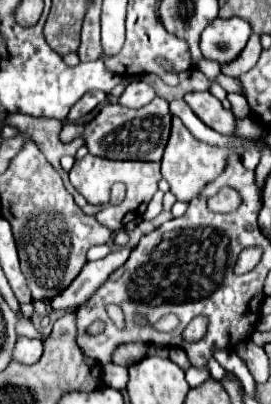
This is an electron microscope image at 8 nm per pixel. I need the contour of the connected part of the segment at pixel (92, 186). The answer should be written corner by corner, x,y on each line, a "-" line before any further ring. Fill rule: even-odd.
85,155
83,159
77,159
73,169
69,171
71,177
71,185
93,205
101,205
109,201
109,191
111,185
115,181
125,183
127,187
127,195
123,199
123,203
113,205
109,209
103,209
97,213
99,223
107,225
111,231
119,231
125,227
125,223
133,221
135,217
143,215
143,211
147,209
149,201
153,199
153,195
157,193
157,183
161,181
161,171
159,171
159,163
147,163
147,161
113,161
113,159
101,159
95,155

